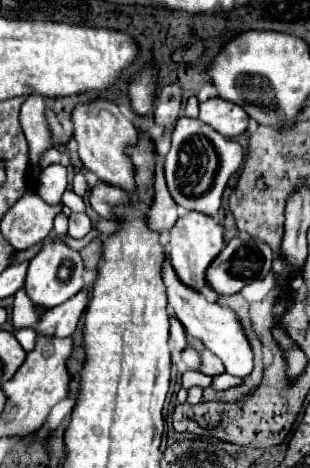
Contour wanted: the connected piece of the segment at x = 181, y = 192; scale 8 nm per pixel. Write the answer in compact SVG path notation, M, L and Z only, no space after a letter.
M180 117L172 131L172 147L166 155L164 175L168 189L180 207L214 217L220 209L222 191L232 173L242 165L242 161L244 153L236 141L222 137L200 119Z

